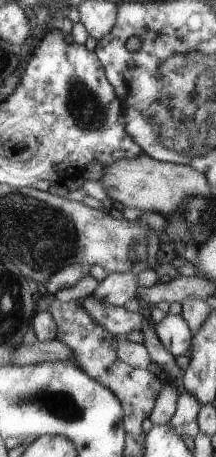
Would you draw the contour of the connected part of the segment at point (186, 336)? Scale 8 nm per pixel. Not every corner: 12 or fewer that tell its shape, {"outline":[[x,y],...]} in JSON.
{"outline":[[182,316],[155,325],[156,337],[172,357],[188,355],[192,333]]}

